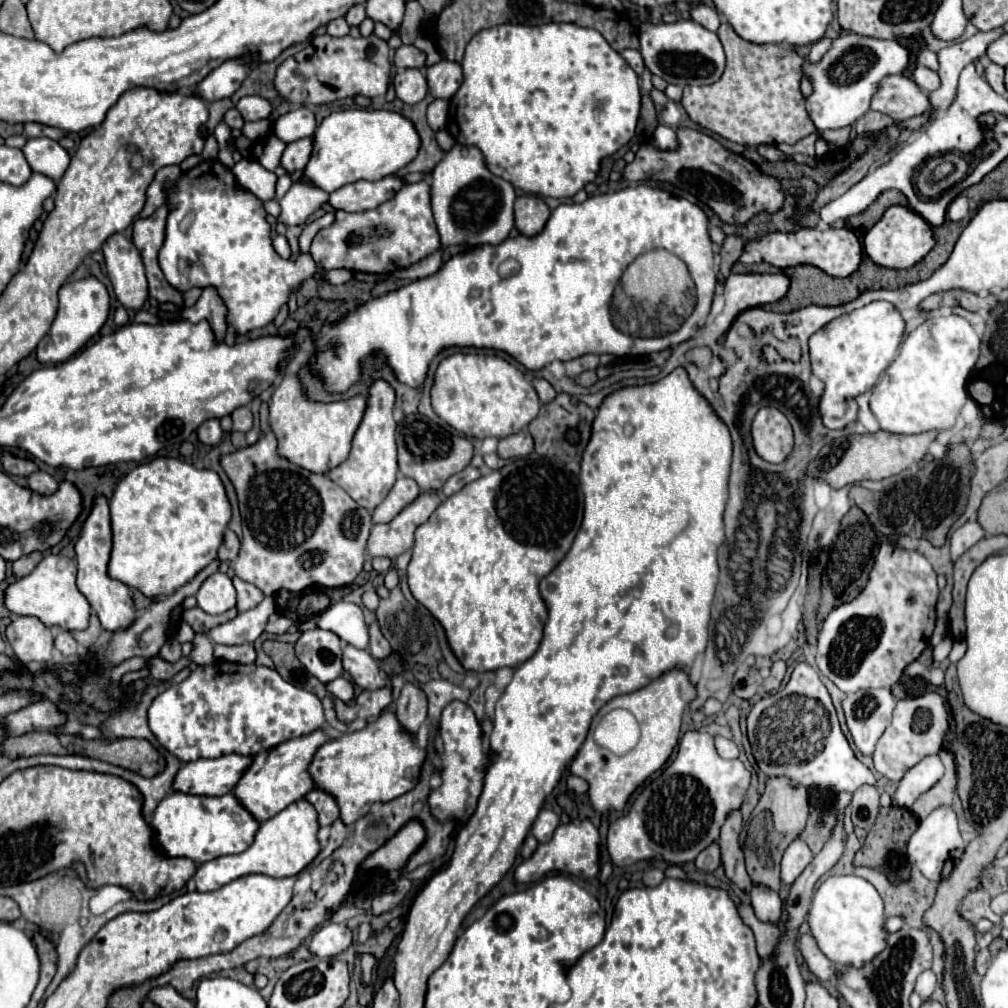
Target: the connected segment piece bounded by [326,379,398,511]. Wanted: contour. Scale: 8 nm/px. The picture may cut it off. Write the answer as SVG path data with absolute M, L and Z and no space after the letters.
M376 379L370 385L370 395L366 403L366 411L362 415L362 423L354 435L350 455L346 461L342 461L338 467L326 471L326 477L338 483L360 507L366 507L368 511L374 511L378 503L388 495L390 487L396 481L398 463L396 463L396 421L392 417L396 393L394 387L384 381Z

